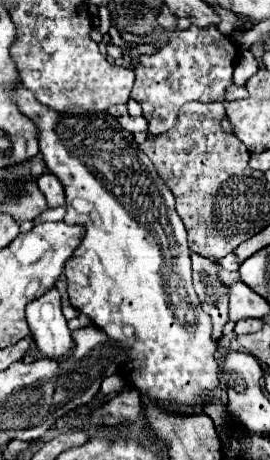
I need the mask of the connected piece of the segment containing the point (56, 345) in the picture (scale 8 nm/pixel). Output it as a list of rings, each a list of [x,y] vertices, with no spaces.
[[[57,289],[47,291],[27,305],[27,321],[33,341],[43,357],[63,359],[71,355],[73,339],[61,313],[61,297]]]

